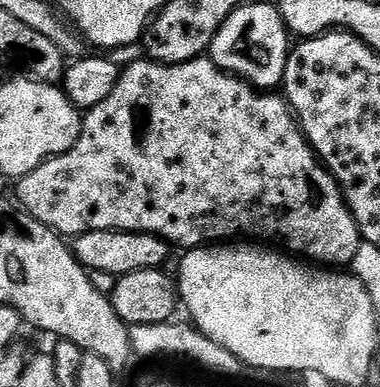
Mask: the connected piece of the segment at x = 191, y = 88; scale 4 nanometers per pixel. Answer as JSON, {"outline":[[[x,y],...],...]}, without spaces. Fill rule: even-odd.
{"outline":[[[209,58],[189,60],[183,64],[155,64],[142,59],[132,66],[121,69],[116,90],[100,102],[100,106],[89,109],[82,117],[82,133],[78,141],[62,156],[45,160],[32,174],[21,177],[18,184],[18,200],[22,211],[36,218],[63,238],[73,238],[92,230],[112,230],[113,232],[147,232],[165,240],[175,249],[189,250],[213,245],[215,242],[230,242],[233,236],[243,236],[246,242],[261,242],[278,250],[285,250],[298,258],[305,258],[318,266],[349,266],[356,258],[356,250],[363,244],[358,233],[354,215],[350,212],[338,183],[314,153],[306,135],[298,126],[289,104],[281,95],[269,91],[255,90],[245,80],[231,76],[229,72],[214,65]]]}

